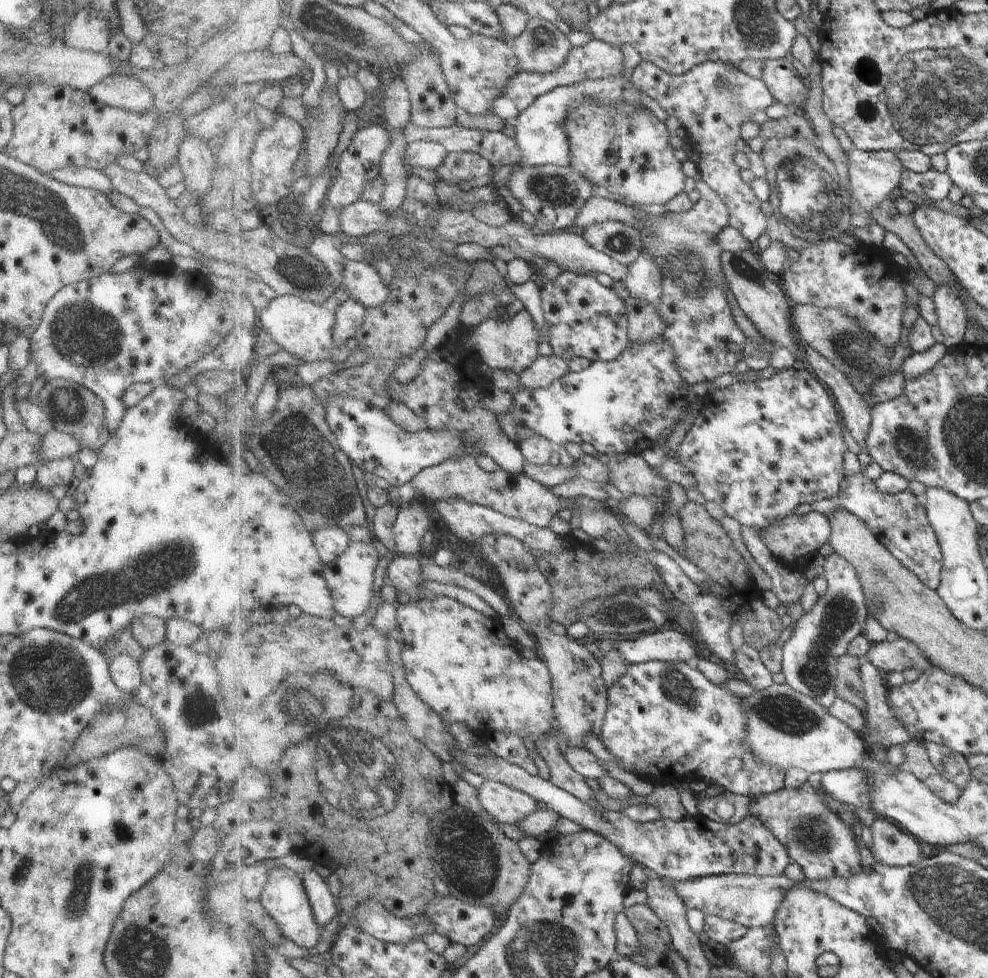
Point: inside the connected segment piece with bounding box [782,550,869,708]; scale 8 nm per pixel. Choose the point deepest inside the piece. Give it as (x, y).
(821, 636)

